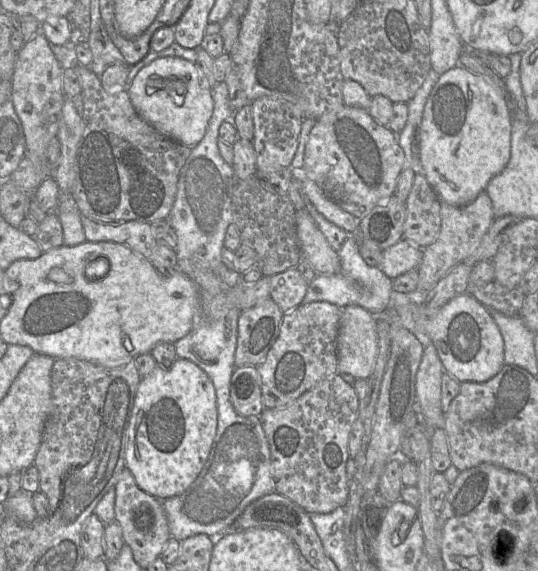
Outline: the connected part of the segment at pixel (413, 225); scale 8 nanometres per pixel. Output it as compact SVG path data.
M416 173L406 201L403 239L419 248L433 244L441 230L440 199L423 173Z

